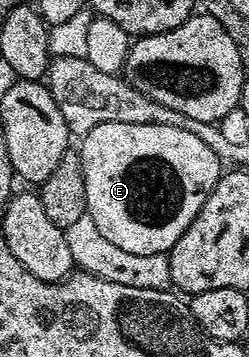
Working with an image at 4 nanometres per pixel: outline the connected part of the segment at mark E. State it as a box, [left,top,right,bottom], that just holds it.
[78,123,222,255]

